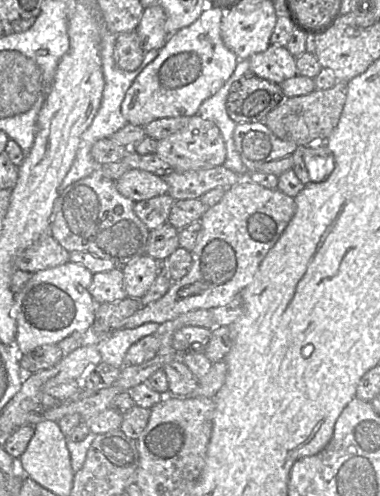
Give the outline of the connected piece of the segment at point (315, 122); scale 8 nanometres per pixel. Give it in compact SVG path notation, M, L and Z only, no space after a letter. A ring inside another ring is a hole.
M338 82L327 90L315 90L310 94L287 97L266 116L266 126L281 140L298 146L323 143L338 125L347 97L347 82Z

